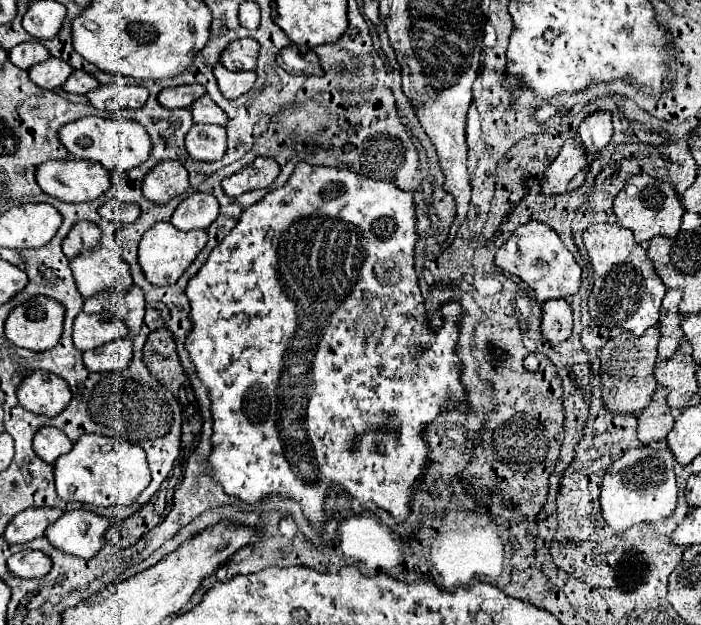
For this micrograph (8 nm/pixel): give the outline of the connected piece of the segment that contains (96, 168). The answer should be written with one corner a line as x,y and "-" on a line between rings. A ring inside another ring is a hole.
50,159
48,163
36,167
36,181
40,189
52,197
58,197
66,203
82,203
106,193
112,185
112,175
106,167
100,167
100,163
92,163
86,159

